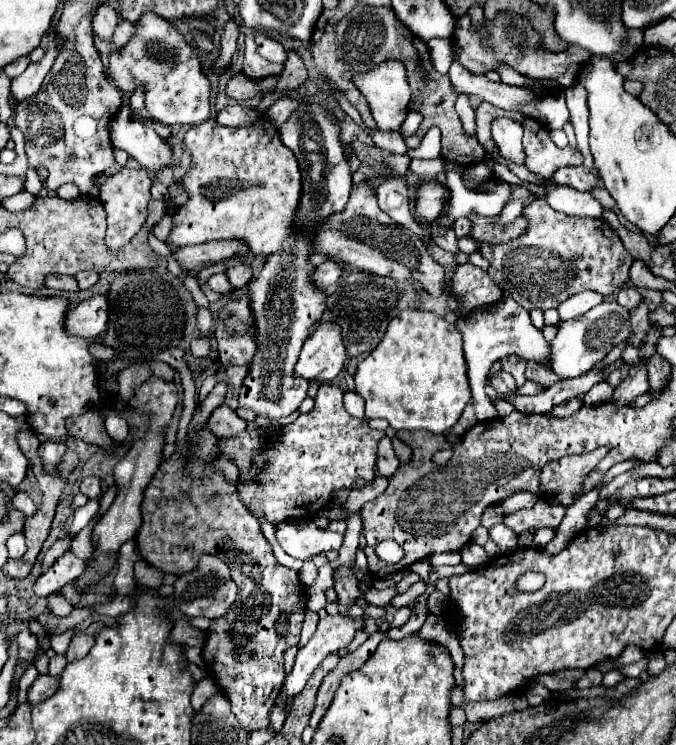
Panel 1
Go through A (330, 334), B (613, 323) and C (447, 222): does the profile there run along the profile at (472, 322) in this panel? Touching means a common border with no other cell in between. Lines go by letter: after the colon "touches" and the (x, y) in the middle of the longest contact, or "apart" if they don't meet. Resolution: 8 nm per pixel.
A: apart
B: touches (549, 352)
C: apart

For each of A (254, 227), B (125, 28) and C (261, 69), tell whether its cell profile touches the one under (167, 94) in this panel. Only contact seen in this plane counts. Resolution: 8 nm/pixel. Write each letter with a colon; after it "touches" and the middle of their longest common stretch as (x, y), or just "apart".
A: touches (201, 122)
B: touches (129, 38)
C: apart

